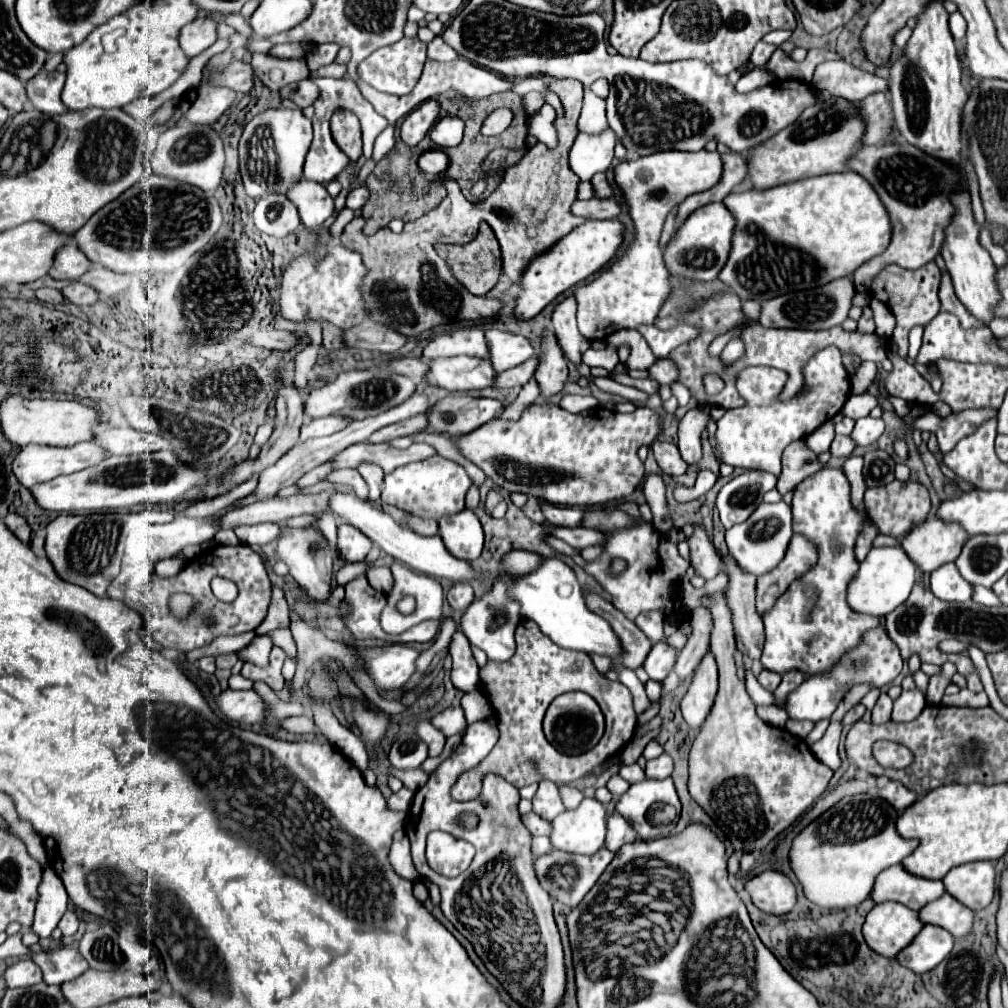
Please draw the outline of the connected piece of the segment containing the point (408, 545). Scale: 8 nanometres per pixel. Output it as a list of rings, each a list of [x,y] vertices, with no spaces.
[[[337,495],[331,497],[329,501],[331,511],[341,519],[351,523],[353,527],[359,527],[375,545],[379,545],[385,553],[389,553],[391,557],[403,561],[405,565],[409,565],[411,569],[425,573],[425,575],[433,575],[433,577],[449,577],[453,583],[459,581],[469,581],[471,577],[477,577],[477,573],[471,569],[471,565],[467,561],[461,561],[453,555],[449,555],[449,551],[445,549],[443,541],[435,535],[435,537],[421,537],[405,527],[401,527],[399,523],[395,523],[389,515],[385,515],[385,511],[379,505],[371,505],[369,501],[363,501],[355,495]]]

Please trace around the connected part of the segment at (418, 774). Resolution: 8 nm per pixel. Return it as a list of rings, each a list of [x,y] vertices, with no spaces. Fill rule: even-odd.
[[[389,767],[389,773],[391,773],[393,777],[397,777],[397,779],[401,779],[403,785],[405,785],[407,789],[411,789],[411,791],[417,791],[417,789],[425,783],[425,779],[429,777],[429,775],[423,773],[421,769],[395,769],[395,767]]]

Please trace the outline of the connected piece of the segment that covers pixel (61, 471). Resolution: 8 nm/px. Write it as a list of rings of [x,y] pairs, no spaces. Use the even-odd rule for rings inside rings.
[[[83,441],[71,447],[51,447],[51,445],[25,445],[13,459],[13,473],[17,481],[23,487],[33,487],[33,483],[41,483],[45,479],[53,479],[57,475],[67,475],[81,471],[85,467],[93,467],[93,463],[99,463],[103,457],[107,457],[93,441]]]

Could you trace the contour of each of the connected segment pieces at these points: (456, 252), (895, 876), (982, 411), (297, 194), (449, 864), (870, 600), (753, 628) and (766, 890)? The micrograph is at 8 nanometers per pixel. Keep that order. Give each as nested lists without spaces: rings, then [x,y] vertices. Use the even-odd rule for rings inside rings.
[[[485,229],[479,231],[477,237],[471,243],[465,243],[465,245],[437,243],[435,251],[451,267],[453,277],[473,295],[485,295],[499,281],[499,275],[501,275],[501,257],[499,255],[501,255],[501,251],[499,251],[499,243],[493,235],[493,231],[485,231]]]
[[[893,865],[881,871],[881,875],[877,875],[871,899],[875,903],[897,901],[913,911],[919,911],[933,899],[939,899],[943,893],[945,893],[945,887],[941,881],[915,877],[907,873],[903,865]]]
[[[981,407],[979,409],[963,409],[957,413],[949,413],[947,417],[928,411],[913,420],[912,427],[922,431],[929,431],[936,435],[939,447],[943,453],[951,451],[965,435],[971,435],[981,423],[993,419],[997,415],[995,407]]]
[[[301,179],[287,191],[287,197],[299,209],[303,225],[315,237],[321,237],[323,231],[319,231],[319,225],[333,215],[333,197],[327,189],[321,183]]]
[[[433,831],[427,835],[427,863],[433,871],[446,877],[464,872],[475,855],[474,847],[451,833]]]
[[[873,547],[867,557],[859,563],[859,571],[849,581],[847,589],[847,603],[857,613],[869,613],[875,617],[889,615],[895,607],[905,603],[909,597],[913,583],[915,583],[917,569],[913,567],[913,561],[901,551],[901,547]]]
[[[721,555],[723,559],[723,573],[727,573],[729,583],[725,587],[725,599],[733,613],[733,629],[737,647],[741,653],[749,655],[751,659],[759,659],[765,643],[763,621],[757,615],[755,603],[755,575],[743,571],[731,555]]]
[[[763,871],[755,875],[745,883],[745,889],[751,895],[753,905],[771,915],[789,913],[797,903],[795,885],[779,871]]]

